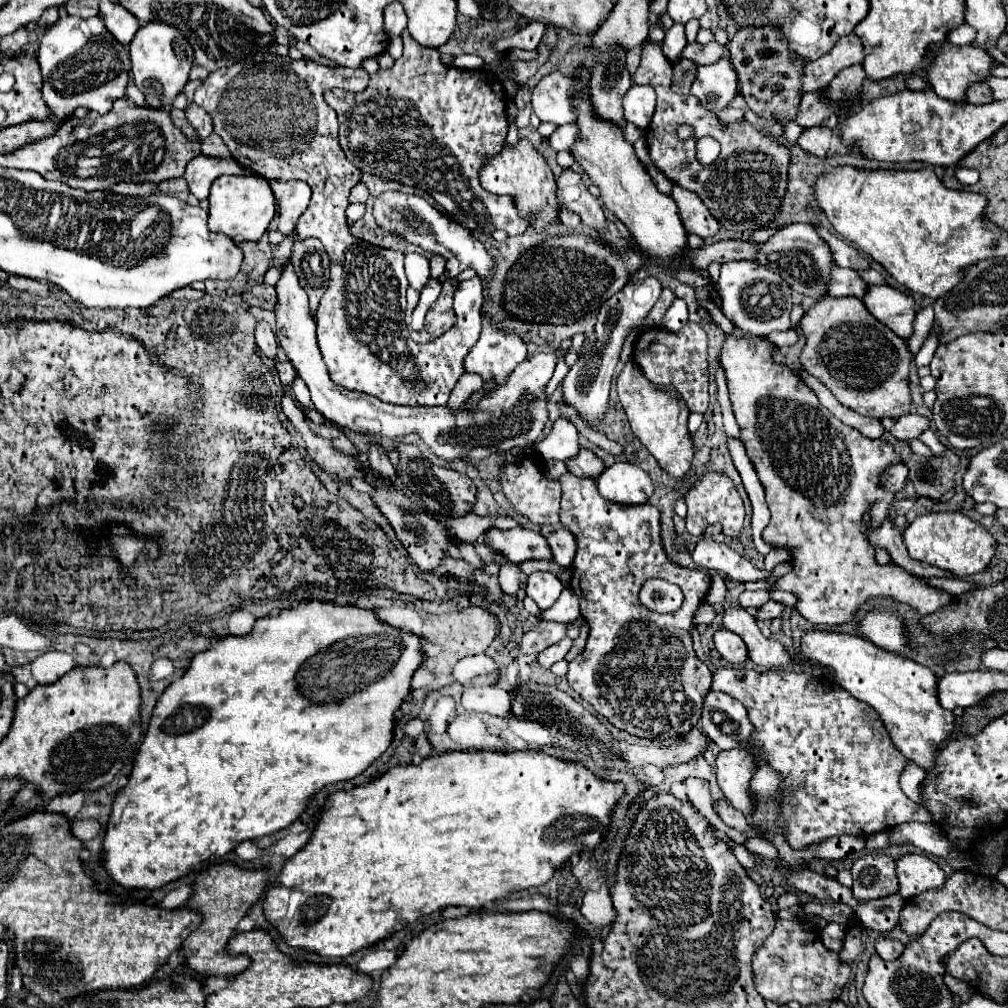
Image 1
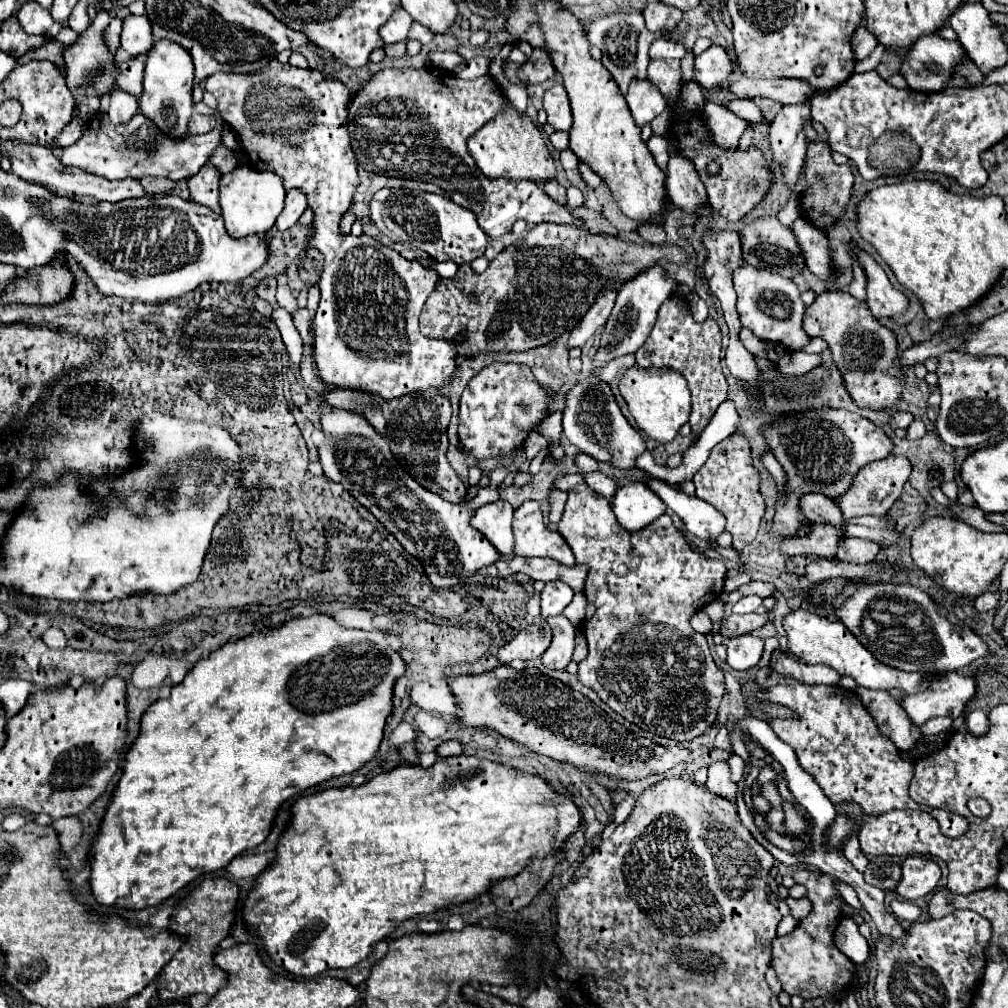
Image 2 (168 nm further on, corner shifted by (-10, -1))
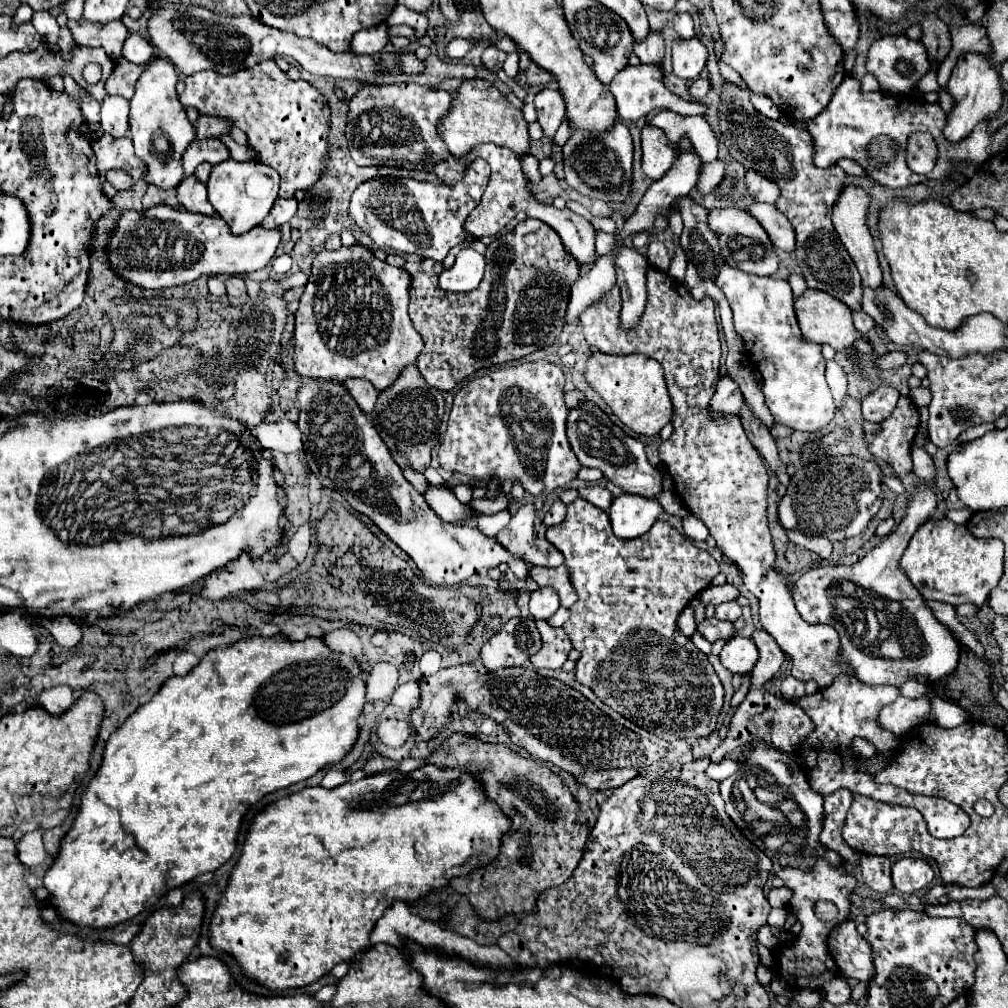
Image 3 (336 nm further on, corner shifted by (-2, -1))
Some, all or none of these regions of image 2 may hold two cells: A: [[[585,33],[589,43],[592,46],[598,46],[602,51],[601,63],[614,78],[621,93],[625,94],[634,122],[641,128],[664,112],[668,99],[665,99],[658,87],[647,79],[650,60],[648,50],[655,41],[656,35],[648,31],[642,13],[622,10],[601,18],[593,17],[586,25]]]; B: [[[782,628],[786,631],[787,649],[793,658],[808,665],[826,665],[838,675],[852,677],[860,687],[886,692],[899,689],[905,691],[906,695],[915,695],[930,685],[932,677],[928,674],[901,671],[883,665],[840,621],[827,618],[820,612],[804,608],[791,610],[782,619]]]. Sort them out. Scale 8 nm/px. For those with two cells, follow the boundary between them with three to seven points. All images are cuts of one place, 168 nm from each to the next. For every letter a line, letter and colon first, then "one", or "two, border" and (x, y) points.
A: two, border (646, 79), (635, 77), (627, 86), (625, 93)
B: one

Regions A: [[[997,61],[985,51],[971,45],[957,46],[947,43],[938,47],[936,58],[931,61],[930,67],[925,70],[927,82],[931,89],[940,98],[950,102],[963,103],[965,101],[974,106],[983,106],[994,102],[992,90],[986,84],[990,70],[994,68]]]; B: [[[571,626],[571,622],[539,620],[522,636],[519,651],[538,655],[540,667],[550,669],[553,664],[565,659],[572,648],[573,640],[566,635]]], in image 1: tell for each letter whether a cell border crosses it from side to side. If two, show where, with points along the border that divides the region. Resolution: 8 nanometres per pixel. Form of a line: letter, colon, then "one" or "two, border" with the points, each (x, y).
A: two, border (985, 81), (974, 81), (966, 90), (966, 100)
B: two, border (566, 636), (551, 644), (536, 654)

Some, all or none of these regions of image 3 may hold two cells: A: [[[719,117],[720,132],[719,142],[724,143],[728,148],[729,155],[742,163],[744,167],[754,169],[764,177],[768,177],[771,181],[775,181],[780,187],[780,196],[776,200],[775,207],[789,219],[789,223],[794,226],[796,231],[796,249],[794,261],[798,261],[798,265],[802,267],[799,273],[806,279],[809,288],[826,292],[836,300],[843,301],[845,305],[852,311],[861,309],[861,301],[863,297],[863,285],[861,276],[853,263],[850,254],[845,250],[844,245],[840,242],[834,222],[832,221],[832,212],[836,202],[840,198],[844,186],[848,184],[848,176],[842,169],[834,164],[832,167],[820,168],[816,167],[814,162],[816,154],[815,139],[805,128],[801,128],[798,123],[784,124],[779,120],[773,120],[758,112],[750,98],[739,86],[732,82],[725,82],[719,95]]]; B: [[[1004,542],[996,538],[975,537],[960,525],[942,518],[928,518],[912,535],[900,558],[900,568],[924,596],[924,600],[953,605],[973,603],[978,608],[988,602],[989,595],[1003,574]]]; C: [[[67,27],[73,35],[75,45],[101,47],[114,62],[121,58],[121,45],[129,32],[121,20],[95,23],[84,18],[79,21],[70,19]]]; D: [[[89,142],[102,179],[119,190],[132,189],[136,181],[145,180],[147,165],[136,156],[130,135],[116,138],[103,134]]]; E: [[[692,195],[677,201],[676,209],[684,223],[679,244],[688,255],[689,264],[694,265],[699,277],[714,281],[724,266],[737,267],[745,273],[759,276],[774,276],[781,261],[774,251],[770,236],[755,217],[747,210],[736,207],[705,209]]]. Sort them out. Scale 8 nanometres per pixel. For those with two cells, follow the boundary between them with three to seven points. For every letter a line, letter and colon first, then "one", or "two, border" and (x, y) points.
A: one
B: one
C: one
D: two, border (104, 178), (112, 169), (121, 169), (127, 172), (134, 182)
E: two, border (709, 210), (708, 226), (718, 236), (719, 252), (727, 265)

